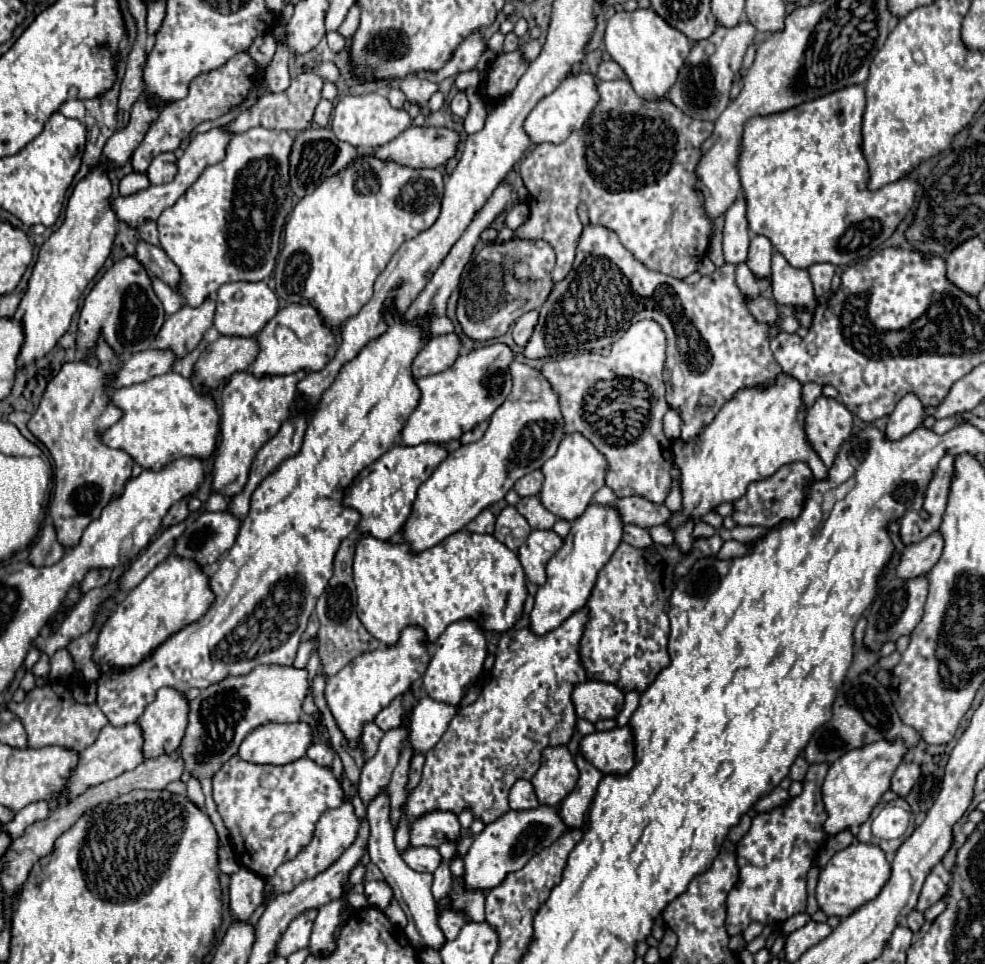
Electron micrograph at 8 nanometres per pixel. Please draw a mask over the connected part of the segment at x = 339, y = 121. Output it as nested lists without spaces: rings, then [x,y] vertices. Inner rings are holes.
[[[368,93],[368,95],[358,95],[358,97],[348,95],[338,101],[338,105],[334,107],[334,117],[332,117],[334,135],[340,141],[346,141],[358,149],[376,149],[392,141],[394,137],[398,137],[410,125],[412,125],[412,117],[408,115],[408,111],[394,109],[382,93]]]

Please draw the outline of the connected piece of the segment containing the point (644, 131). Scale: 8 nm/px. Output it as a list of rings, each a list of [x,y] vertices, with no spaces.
[[[628,79],[600,81],[598,93],[600,103],[582,129],[558,145],[536,145],[520,161],[520,175],[530,191],[530,217],[516,229],[516,237],[548,241],[556,251],[558,269],[554,271],[554,281],[560,281],[574,263],[576,243],[582,233],[578,205],[584,203],[590,211],[590,221],[616,231],[624,247],[628,247],[640,263],[664,275],[684,279],[696,271],[696,265],[706,257],[706,249],[710,247],[710,217],[702,213],[702,201],[698,201],[698,193],[694,193],[694,165],[698,165],[696,149],[710,137],[714,123],[692,117],[684,121],[684,113],[668,97],[656,101],[640,99]]]

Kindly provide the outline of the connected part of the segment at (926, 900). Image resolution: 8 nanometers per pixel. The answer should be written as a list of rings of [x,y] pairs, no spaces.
[[[930,873],[928,877],[926,877],[926,881],[924,881],[924,887],[922,887],[922,891],[920,891],[920,897],[918,897],[918,905],[916,905],[916,909],[920,911],[920,913],[924,913],[928,907],[932,907],[944,893],[946,893],[946,883],[938,877],[938,875],[934,875],[934,873]]]

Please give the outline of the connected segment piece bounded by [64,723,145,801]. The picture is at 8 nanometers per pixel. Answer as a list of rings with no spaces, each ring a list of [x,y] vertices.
[[[131,723],[126,727],[112,727],[110,724],[105,726],[98,735],[98,741],[80,753],[80,761],[74,769],[74,775],[70,777],[64,799],[70,801],[92,785],[100,785],[106,779],[114,779],[114,777],[122,775],[124,771],[132,771],[136,765],[140,765],[145,760],[142,747],[143,736],[138,723]]]

